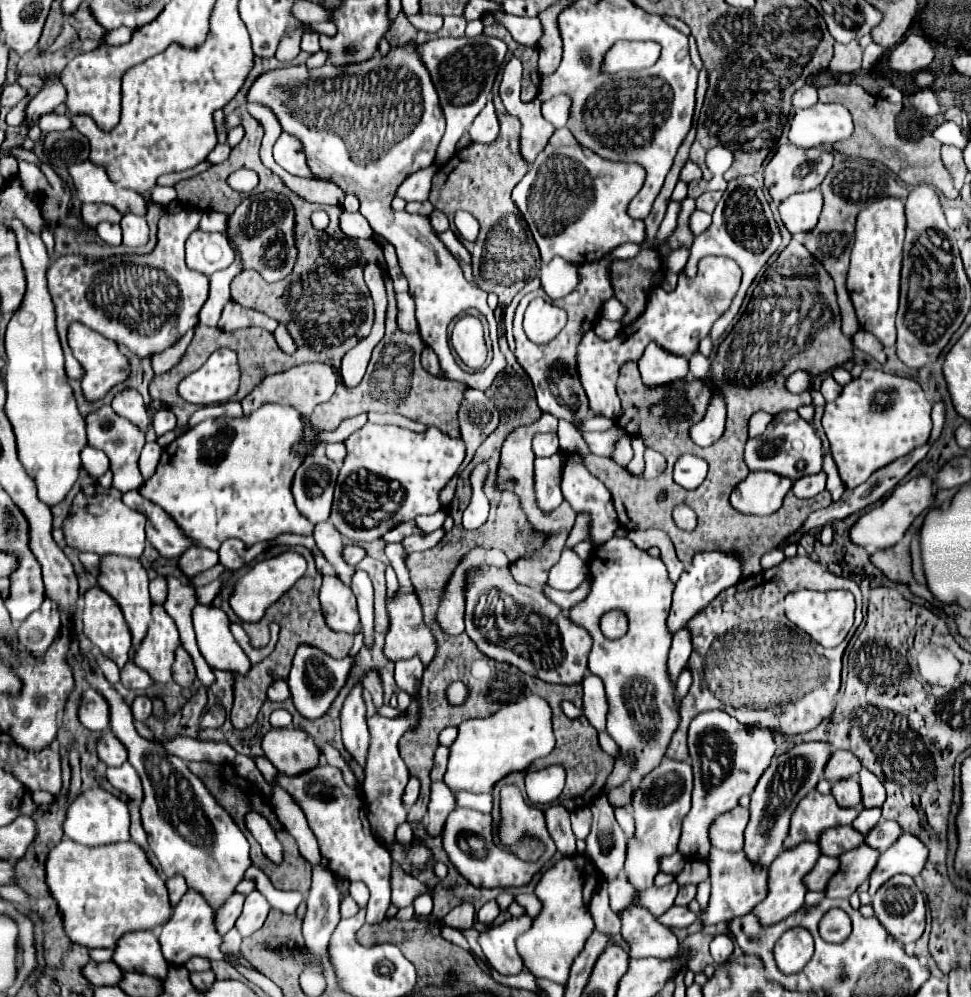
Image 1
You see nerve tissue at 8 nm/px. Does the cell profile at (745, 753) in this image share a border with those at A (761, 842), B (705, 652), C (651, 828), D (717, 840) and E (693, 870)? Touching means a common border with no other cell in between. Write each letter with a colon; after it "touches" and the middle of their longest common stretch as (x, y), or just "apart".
A: touches (761, 774)
B: touches (728, 714)
C: touches (691, 803)
D: touches (712, 821)
E: touches (695, 858)

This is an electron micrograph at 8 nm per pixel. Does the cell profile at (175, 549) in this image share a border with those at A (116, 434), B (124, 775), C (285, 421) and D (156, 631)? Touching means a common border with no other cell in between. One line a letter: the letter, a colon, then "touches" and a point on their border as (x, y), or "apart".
A: touches (130, 490)
B: apart
C: touches (168, 514)
D: apart

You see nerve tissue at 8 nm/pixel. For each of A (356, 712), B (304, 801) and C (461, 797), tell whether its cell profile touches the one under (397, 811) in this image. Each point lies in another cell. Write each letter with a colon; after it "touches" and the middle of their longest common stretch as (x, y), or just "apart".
A: touches (369, 743)
B: touches (369, 822)
C: apart

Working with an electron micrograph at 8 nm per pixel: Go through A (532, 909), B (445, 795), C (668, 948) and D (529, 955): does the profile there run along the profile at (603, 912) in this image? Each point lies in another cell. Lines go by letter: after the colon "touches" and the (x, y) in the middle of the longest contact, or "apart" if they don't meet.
A: apart
B: apart
C: touches (621, 925)
D: touches (591, 905)

